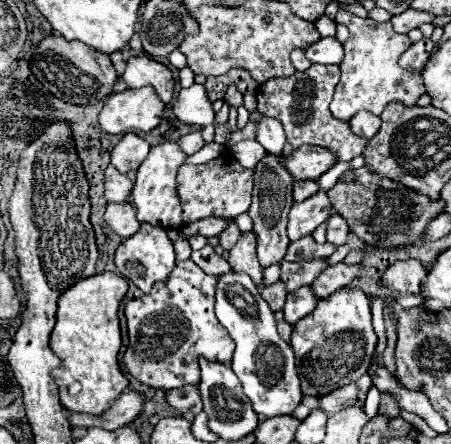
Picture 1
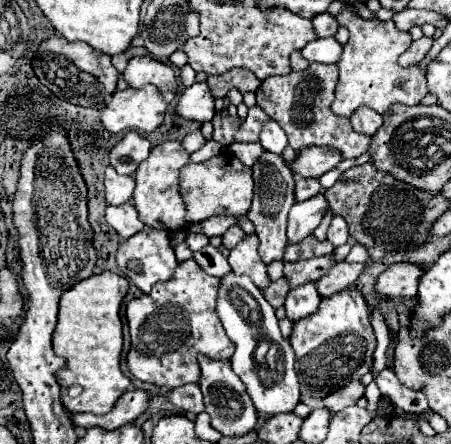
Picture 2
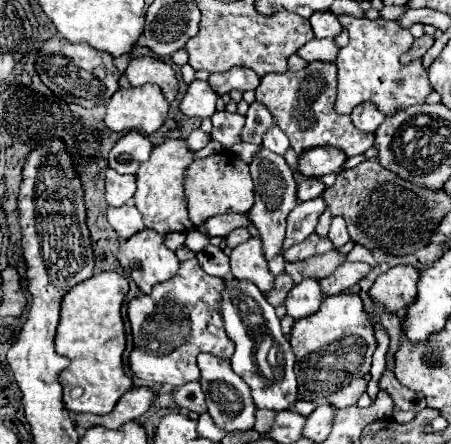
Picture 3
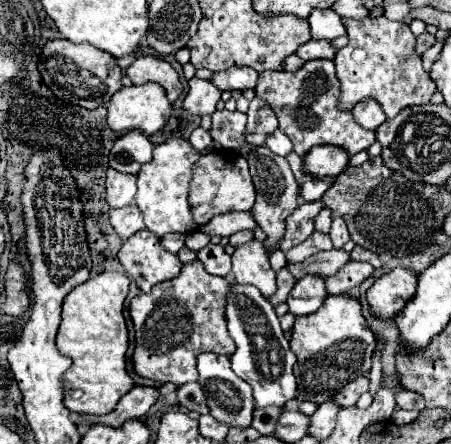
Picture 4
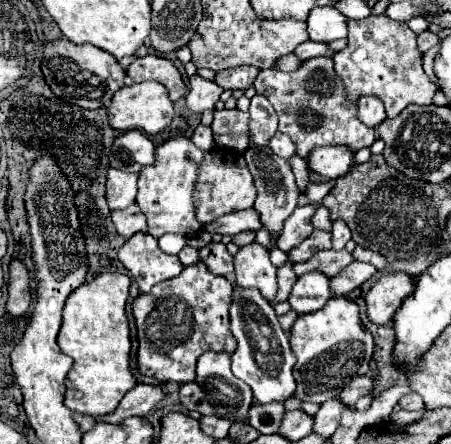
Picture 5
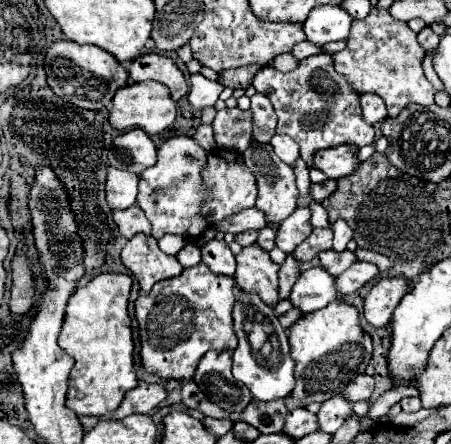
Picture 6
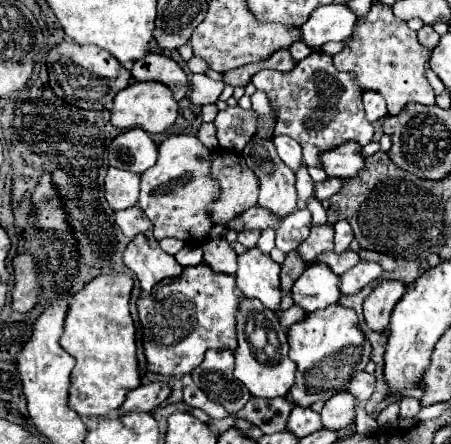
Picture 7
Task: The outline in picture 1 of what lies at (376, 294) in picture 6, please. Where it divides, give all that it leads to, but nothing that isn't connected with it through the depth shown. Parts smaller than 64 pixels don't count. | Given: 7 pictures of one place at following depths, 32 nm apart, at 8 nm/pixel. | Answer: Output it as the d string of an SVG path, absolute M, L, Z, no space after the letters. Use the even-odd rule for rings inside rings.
M404 260L394 262L382 278L384 288L396 290L396 292L420 292L420 284L424 282L424 276L428 274L428 268L418 260Z

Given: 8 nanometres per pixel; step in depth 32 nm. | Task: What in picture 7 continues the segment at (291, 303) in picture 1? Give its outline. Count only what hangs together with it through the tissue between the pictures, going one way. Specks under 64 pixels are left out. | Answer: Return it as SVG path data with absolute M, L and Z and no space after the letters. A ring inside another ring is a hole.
M314 264L302 272L302 276L292 286L294 304L304 308L304 312L316 312L330 304L336 304L340 298L338 288L340 278L330 272L324 264Z

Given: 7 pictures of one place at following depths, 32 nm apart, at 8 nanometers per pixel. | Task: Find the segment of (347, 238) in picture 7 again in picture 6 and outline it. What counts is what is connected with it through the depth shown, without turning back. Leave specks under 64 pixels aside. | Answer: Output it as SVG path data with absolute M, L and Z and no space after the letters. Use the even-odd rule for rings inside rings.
M336 220L332 224L332 232L334 232L334 250L342 252L346 250L346 244L352 240L352 230L344 220Z

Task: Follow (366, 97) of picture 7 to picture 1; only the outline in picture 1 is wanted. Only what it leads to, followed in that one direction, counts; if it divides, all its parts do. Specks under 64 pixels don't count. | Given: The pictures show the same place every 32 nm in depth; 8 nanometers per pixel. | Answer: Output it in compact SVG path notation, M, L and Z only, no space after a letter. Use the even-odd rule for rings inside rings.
M358 112L348 124L350 124L350 128L352 128L352 132L356 134L356 136L362 136L362 138L366 138L366 140L370 140L376 132L378 132L378 128L380 128L380 118L378 116L374 116L374 114L370 114L370 112Z

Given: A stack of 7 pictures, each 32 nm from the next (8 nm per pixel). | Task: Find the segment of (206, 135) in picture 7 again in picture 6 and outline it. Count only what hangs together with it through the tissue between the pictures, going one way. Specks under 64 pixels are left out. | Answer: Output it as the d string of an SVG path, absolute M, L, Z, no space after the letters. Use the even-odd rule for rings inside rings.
M202 124L202 126L198 126L198 130L196 130L196 134L192 136L206 152L210 152L210 150L214 150L216 148L216 142L214 142L214 130L212 130L212 126L206 126L206 124Z

